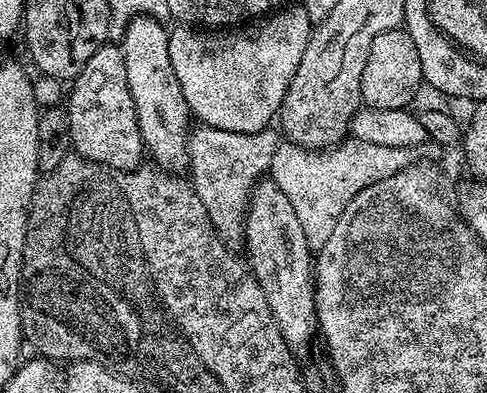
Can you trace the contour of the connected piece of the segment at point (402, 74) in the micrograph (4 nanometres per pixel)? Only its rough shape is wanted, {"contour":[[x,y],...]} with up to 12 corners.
{"contour":[[407,29],[366,55],[360,100],[408,109],[423,81]]}

